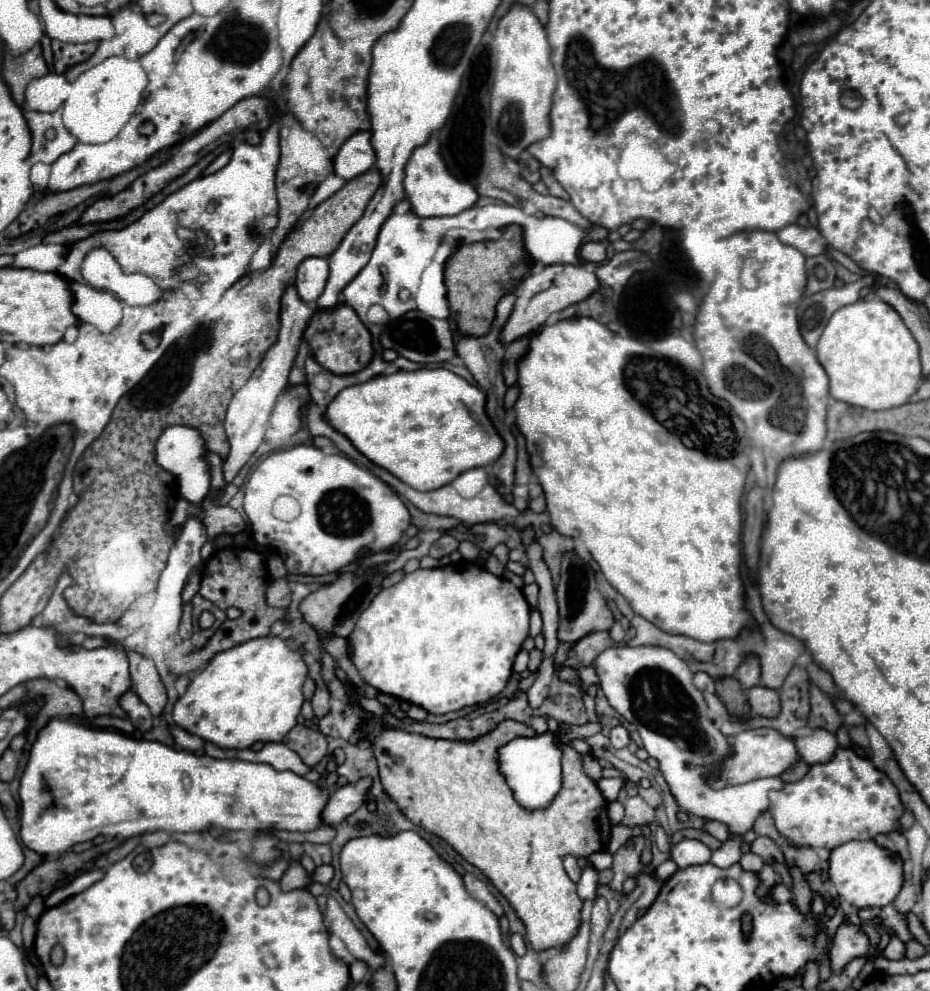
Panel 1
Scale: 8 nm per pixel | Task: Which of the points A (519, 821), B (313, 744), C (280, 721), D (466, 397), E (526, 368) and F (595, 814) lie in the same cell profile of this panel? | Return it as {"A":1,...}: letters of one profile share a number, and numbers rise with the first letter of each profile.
{"A":1,"B":2,"C":3,"D":4,"E":5,"F":1}

